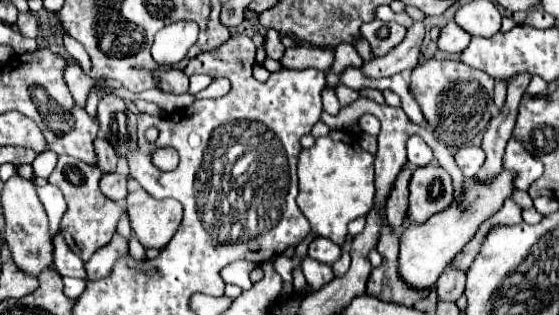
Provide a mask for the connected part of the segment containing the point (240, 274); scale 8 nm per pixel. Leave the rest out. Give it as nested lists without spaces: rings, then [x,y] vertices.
[[[237,260],[229,266],[225,266],[221,270],[221,276],[225,280],[225,284],[235,284],[239,286],[241,290],[249,290],[253,286],[253,282],[249,280],[249,272],[255,268],[253,262],[247,262],[247,260]]]

